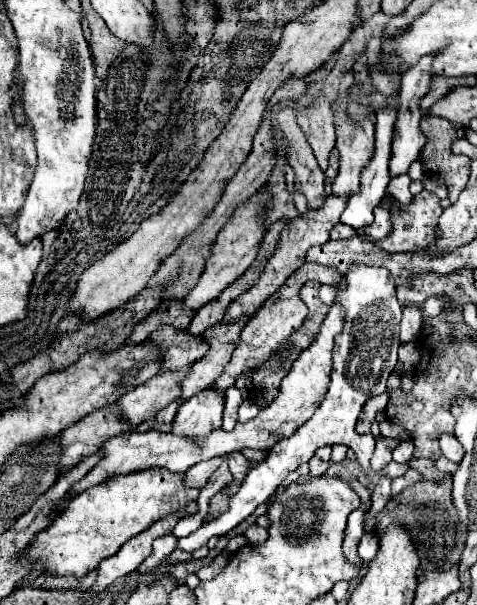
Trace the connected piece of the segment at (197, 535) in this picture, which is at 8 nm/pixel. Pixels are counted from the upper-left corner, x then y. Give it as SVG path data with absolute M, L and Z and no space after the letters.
M356 265L350 267L346 273L348 287L342 295L338 295L342 307L346 309L346 323L342 335L334 339L334 369L330 375L330 387L324 397L324 401L318 405L314 415L300 425L290 437L280 439L272 449L270 455L264 463L254 467L242 481L240 489L236 495L230 499L230 507L224 515L220 515L214 521L202 523L200 529L190 533L188 537L180 537L176 543L176 549L182 549L186 553L192 553L194 549L200 549L202 545L208 543L212 537L224 537L228 535L234 527L238 527L246 517L250 517L258 505L266 503L278 489L278 485L302 463L308 463L314 457L314 451L324 445L334 445L342 443L350 447L358 463L368 477L368 489L372 491L378 485L378 479L382 475L386 477L400 477L408 471L408 465L400 463L390 463L390 469L380 469L380 471L370 471L370 457L374 451L374 437L368 435L358 435L354 431L354 425L358 421L358 413L362 405L374 397L386 391L386 381L396 367L398 361L398 331L400 331L400 319L402 319L402 307L396 301L396 285L390 279L390 273L386 269L378 267L364 267Z

